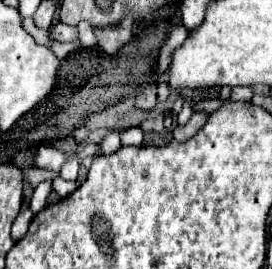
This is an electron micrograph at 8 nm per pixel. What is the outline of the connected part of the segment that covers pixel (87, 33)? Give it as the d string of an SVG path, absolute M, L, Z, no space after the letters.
M79 22L77 28L79 28L79 42L81 42L81 46L91 48L91 46L97 44L97 36L95 36L95 28L93 26L89 26L87 22Z

